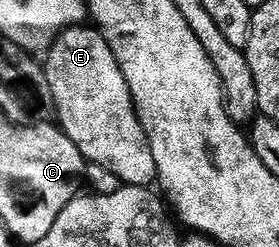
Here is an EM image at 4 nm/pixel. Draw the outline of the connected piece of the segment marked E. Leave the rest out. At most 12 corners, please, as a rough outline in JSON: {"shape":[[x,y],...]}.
{"shape":[[99,30],[43,59],[55,121],[85,163],[156,182],[130,88]]}

